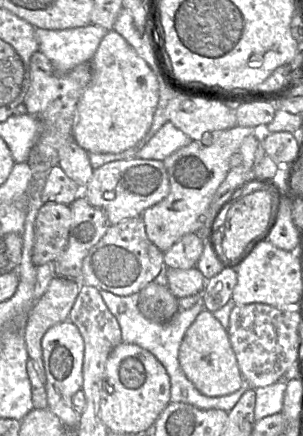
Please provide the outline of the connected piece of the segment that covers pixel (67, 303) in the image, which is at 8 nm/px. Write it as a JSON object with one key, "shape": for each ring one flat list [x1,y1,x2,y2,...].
{"shape":[[54,276,46,292,33,304,25,326,25,345,40,380,45,385,46,373,41,341,54,325,68,320,78,296,80,279]]}

